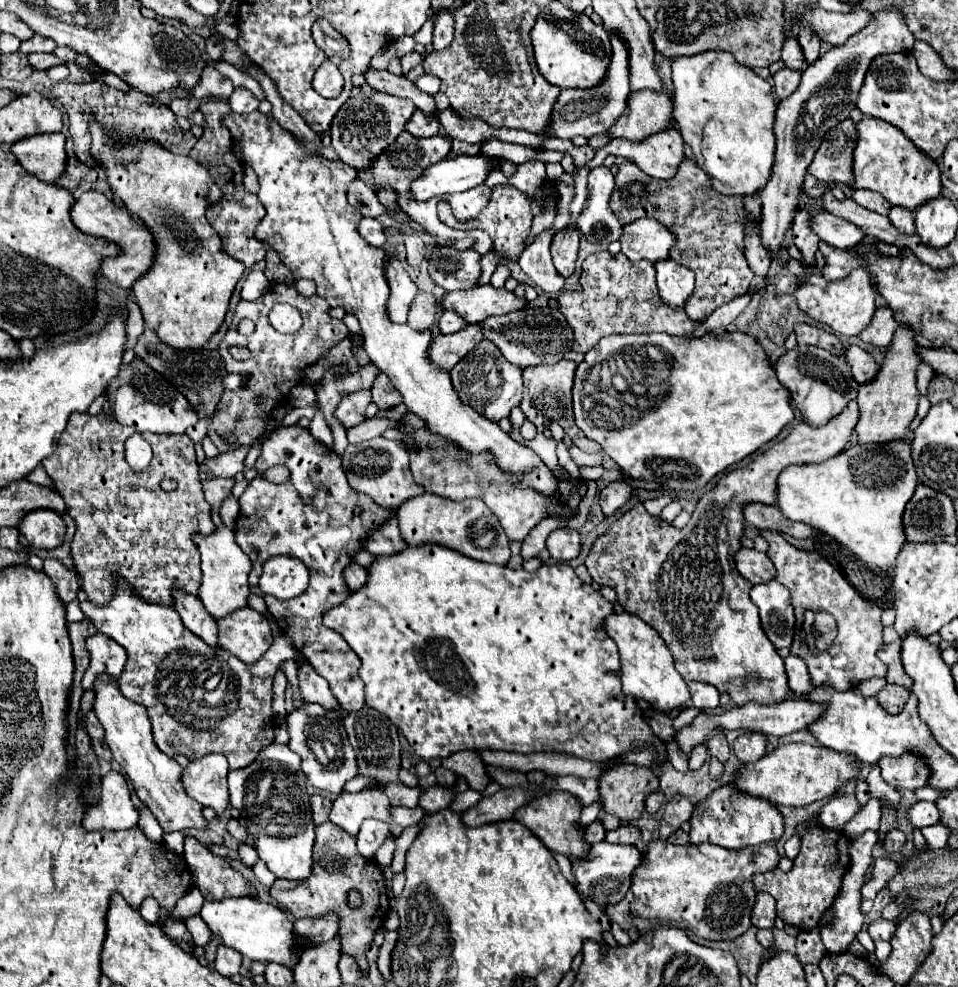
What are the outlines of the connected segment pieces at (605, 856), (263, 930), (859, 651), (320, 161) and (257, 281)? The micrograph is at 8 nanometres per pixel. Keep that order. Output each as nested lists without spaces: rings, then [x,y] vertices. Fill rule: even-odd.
[[[608,842],[592,844],[592,852],[588,852],[588,856],[580,856],[580,860],[570,860],[572,872],[576,876],[578,894],[590,898],[600,908],[618,904],[624,898],[624,894],[630,890],[632,872],[640,864],[640,858],[642,858],[642,854],[634,846],[608,844]]]
[[[226,898],[220,902],[204,902],[200,910],[202,920],[210,926],[212,934],[222,940],[222,944],[238,950],[242,956],[258,962],[276,962],[286,968],[294,968],[302,954],[302,936],[294,932],[292,922],[286,916],[286,910],[268,902],[254,898]]]
[[[760,530],[760,536],[766,538],[766,542],[770,546],[766,554],[776,566],[776,580],[790,590],[796,618],[804,618],[804,612],[807,610],[828,610],[836,618],[838,636],[828,650],[824,650],[824,652],[816,650],[814,646],[804,642],[798,634],[792,644],[792,654],[798,654],[808,664],[814,686],[828,682],[836,690],[848,690],[848,688],[856,688],[858,682],[862,682],[862,680],[868,680],[874,676],[886,676],[888,668],[876,656],[876,652],[884,644],[882,642],[882,622],[880,622],[882,608],[870,600],[864,600],[844,580],[844,576],[830,562],[826,562],[820,556],[820,552],[816,552],[816,550],[806,552],[806,550],[794,548],[776,530]]]
[[[260,110],[252,114],[230,114],[224,124],[232,138],[240,142],[244,162],[254,168],[260,182],[260,192],[256,196],[264,204],[266,216],[256,226],[256,238],[268,242],[278,252],[282,264],[296,280],[314,280],[318,296],[328,300],[330,306],[342,306],[348,314],[354,314],[360,320],[364,350],[402,394],[406,408],[422,418],[430,432],[452,440],[460,450],[468,454],[490,452],[498,468],[510,474],[520,474],[520,488],[532,488],[552,502],[546,516],[560,520],[576,516],[576,512],[562,502],[558,480],[538,454],[518,444],[502,432],[498,424],[460,402],[452,388],[450,372],[436,368],[428,360],[426,350],[432,340],[430,332],[416,332],[408,324],[400,326],[388,320],[386,300],[390,288],[382,266],[384,250],[370,246],[358,234],[356,226],[362,220],[362,214],[346,200],[346,186],[356,178],[356,172],[344,162],[330,162],[324,156],[308,156],[304,146],[298,144],[290,132],[280,128],[276,120],[266,118]]]
[[[248,274],[242,284],[242,300],[258,300],[266,290],[270,288],[270,282],[262,274]]]

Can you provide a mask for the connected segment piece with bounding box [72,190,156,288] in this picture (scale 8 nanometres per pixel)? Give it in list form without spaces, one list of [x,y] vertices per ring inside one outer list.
[[[90,190],[90,192],[84,192],[74,208],[72,208],[72,220],[74,224],[86,232],[86,234],[92,234],[92,236],[102,236],[102,238],[108,238],[108,240],[114,240],[118,246],[122,246],[122,254],[116,256],[116,258],[106,258],[102,262],[102,276],[116,282],[118,286],[124,286],[124,288],[130,288],[144,272],[148,272],[148,268],[152,266],[152,258],[156,254],[156,246],[154,246],[154,240],[152,240],[152,234],[148,232],[148,228],[144,228],[144,222],[142,220],[136,220],[136,216],[132,216],[126,208],[122,206],[116,206],[108,196],[104,196],[102,192],[96,192],[96,190]]]

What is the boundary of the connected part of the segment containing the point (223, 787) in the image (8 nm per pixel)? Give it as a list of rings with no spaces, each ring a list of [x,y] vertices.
[[[208,754],[190,760],[182,770],[182,784],[190,798],[202,806],[214,808],[216,814],[224,812],[228,806],[228,762],[226,756]]]

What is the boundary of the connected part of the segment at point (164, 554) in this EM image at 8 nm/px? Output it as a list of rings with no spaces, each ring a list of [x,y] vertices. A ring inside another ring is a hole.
[[[74,412],[56,444],[56,452],[42,460],[42,466],[52,478],[54,488],[64,496],[64,502],[68,504],[68,514],[76,522],[76,534],[72,540],[72,558],[76,564],[82,590],[94,604],[106,604],[116,592],[112,586],[114,584],[112,572],[118,572],[130,584],[136,586],[136,592],[140,592],[150,602],[170,604],[174,584],[180,584],[180,590],[186,590],[188,594],[196,596],[202,572],[200,572],[200,554],[192,542],[192,532],[208,534],[216,526],[210,520],[210,504],[204,500],[202,484],[198,478],[194,442],[186,434],[160,436],[152,432],[142,432],[144,440],[154,450],[154,458],[146,470],[134,472],[124,460],[124,442],[128,436],[134,434],[134,430],[120,426],[116,422],[108,424],[108,418],[112,416],[106,416],[104,412],[96,416],[90,416],[86,412],[84,414]],[[164,478],[174,478],[178,482],[178,488],[174,492],[164,492],[160,488],[160,482]]]

